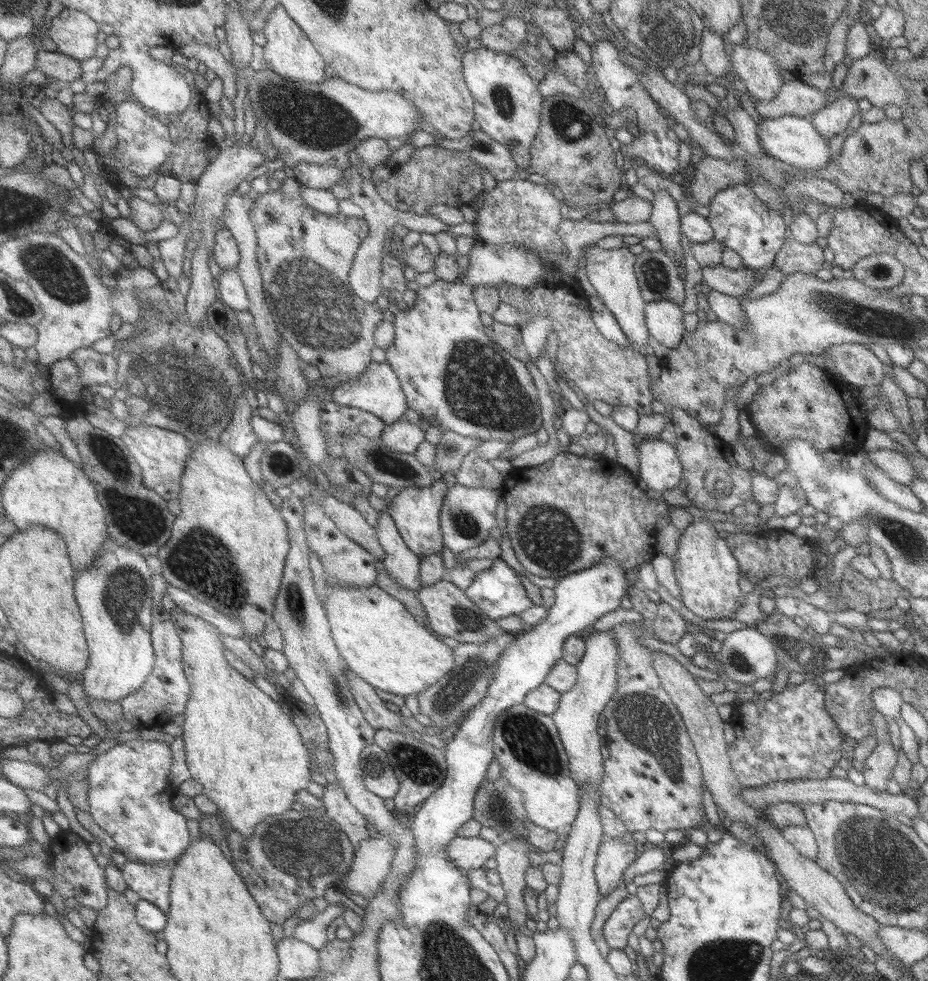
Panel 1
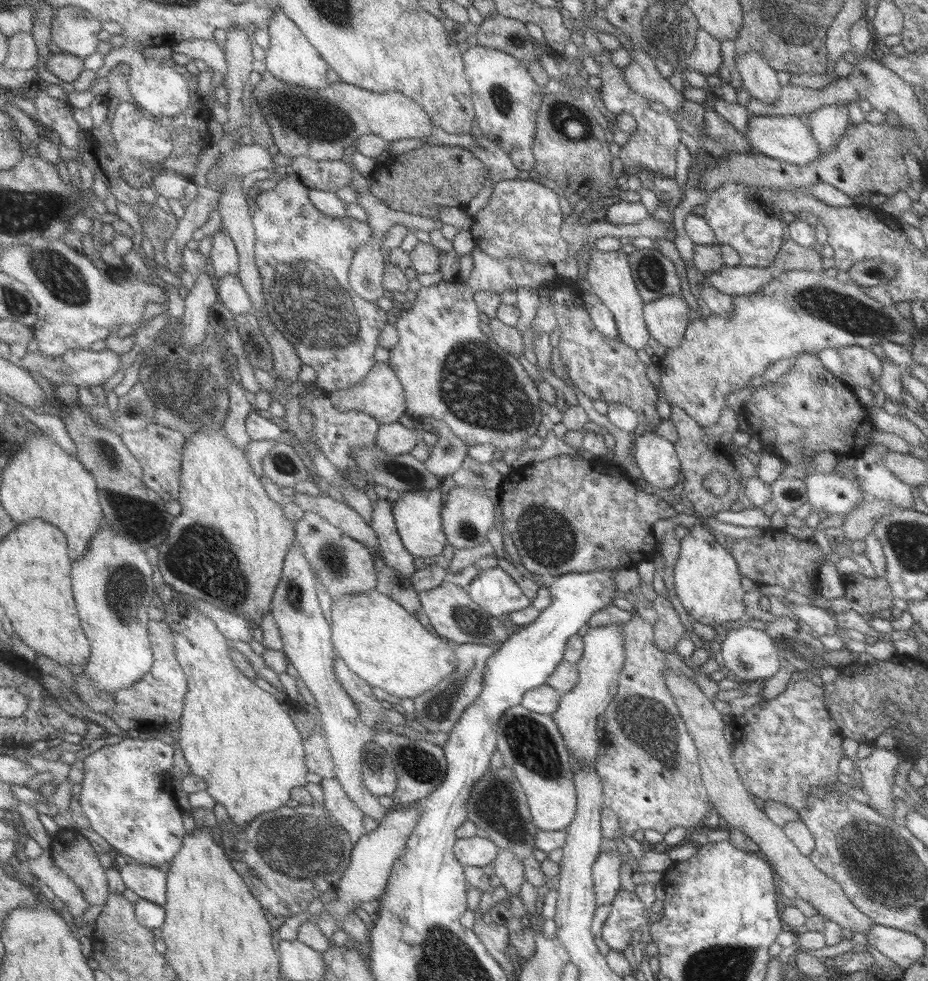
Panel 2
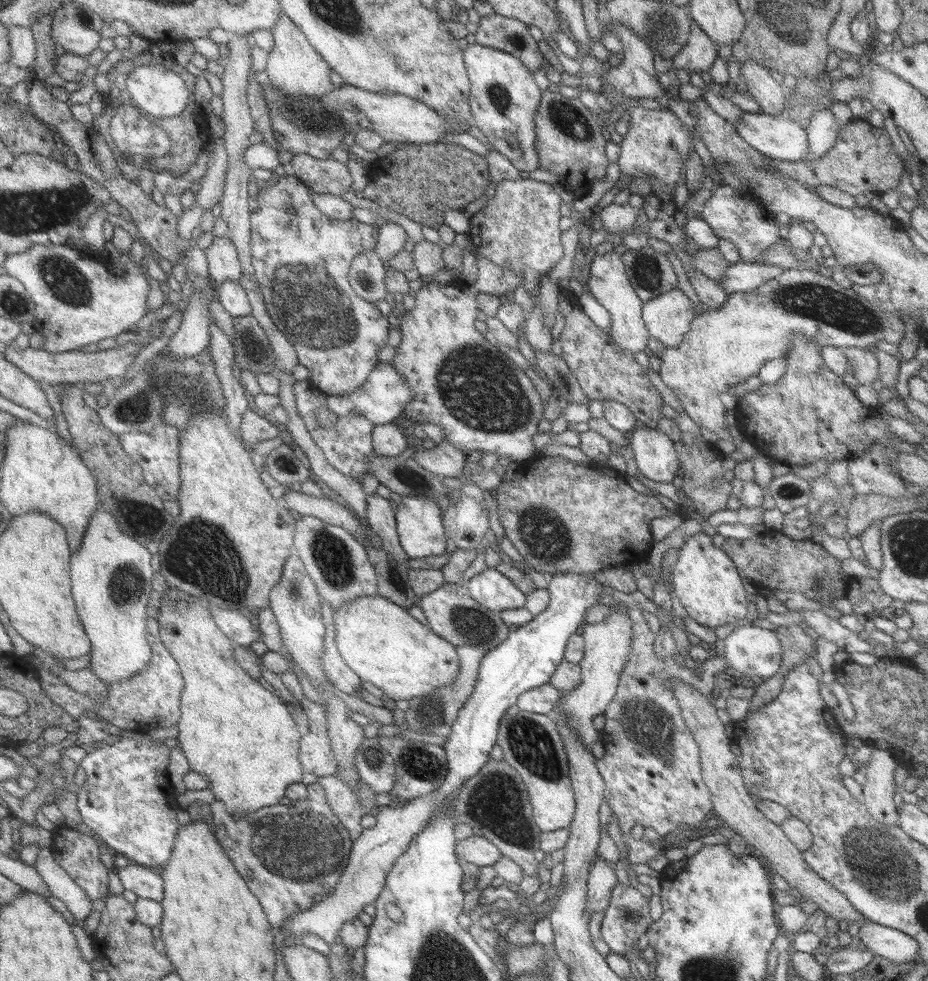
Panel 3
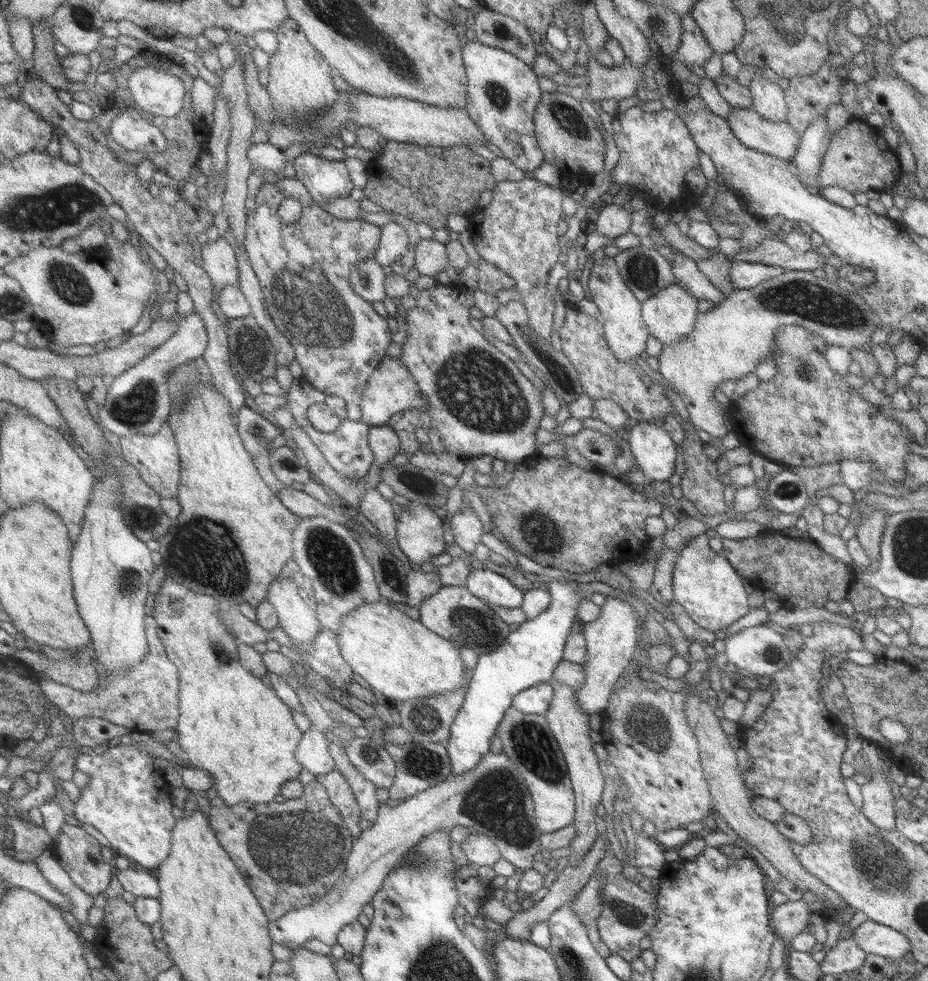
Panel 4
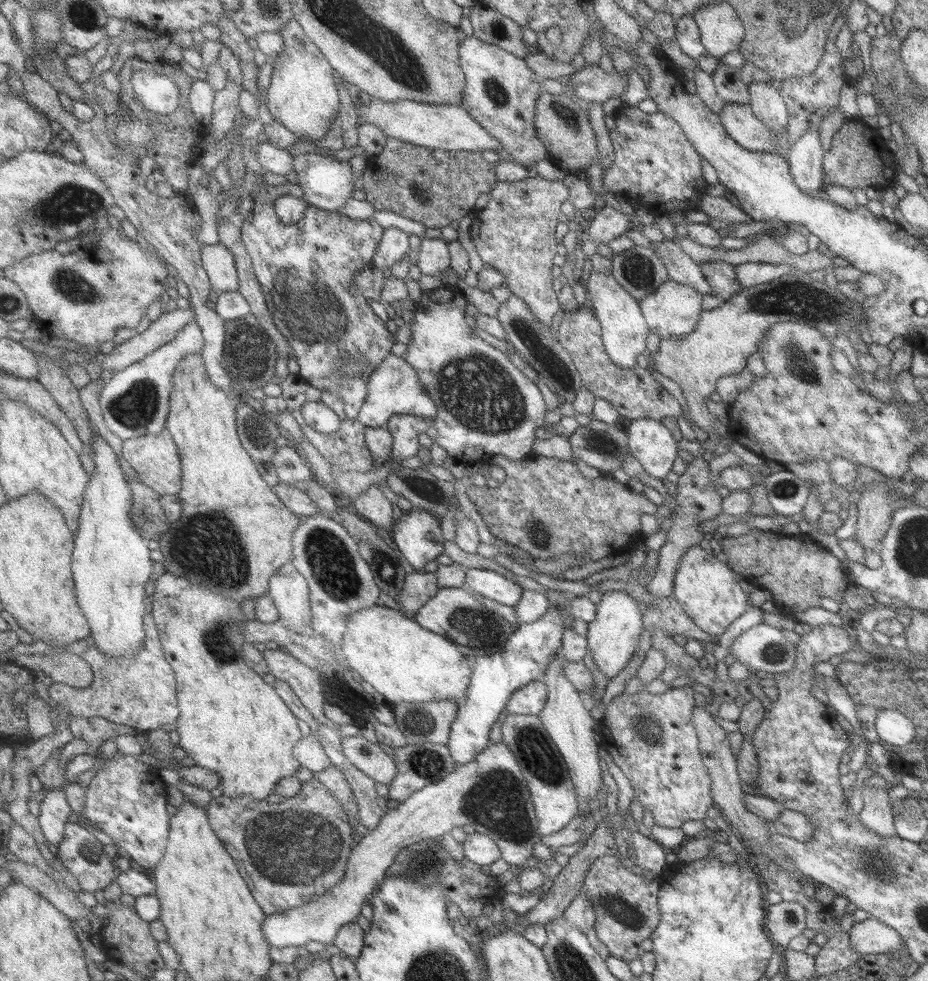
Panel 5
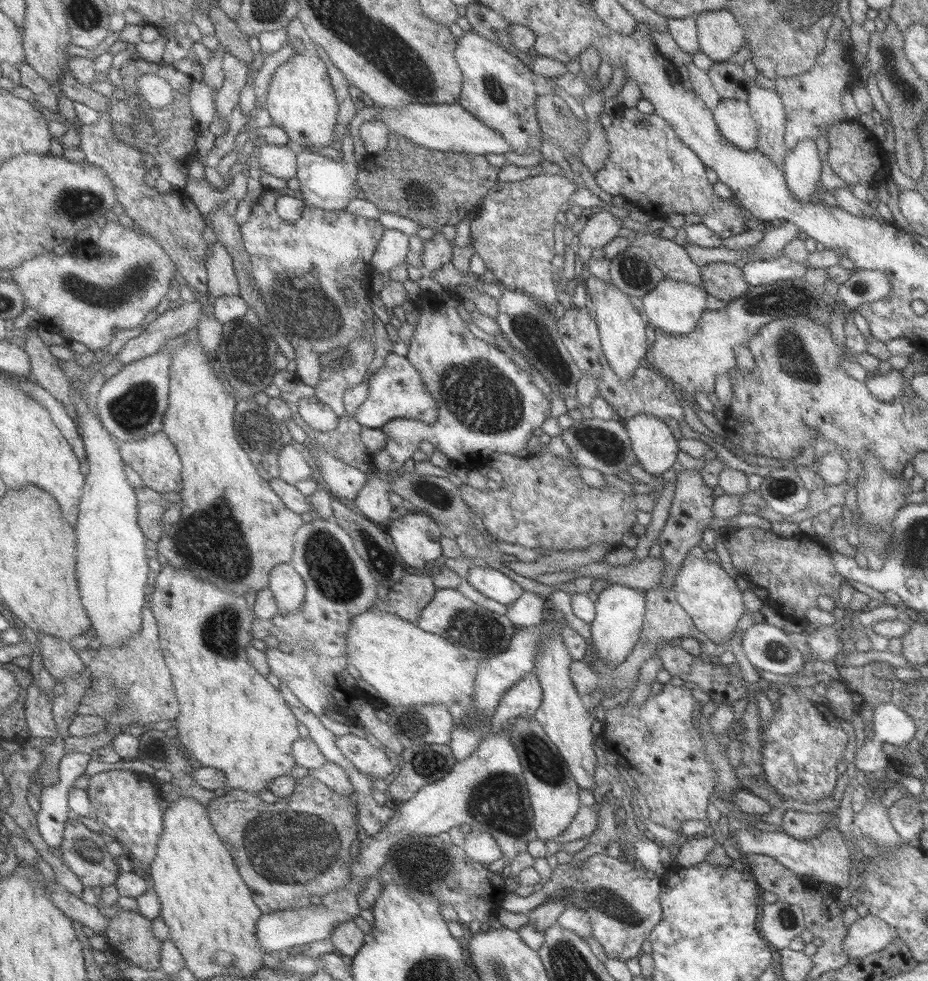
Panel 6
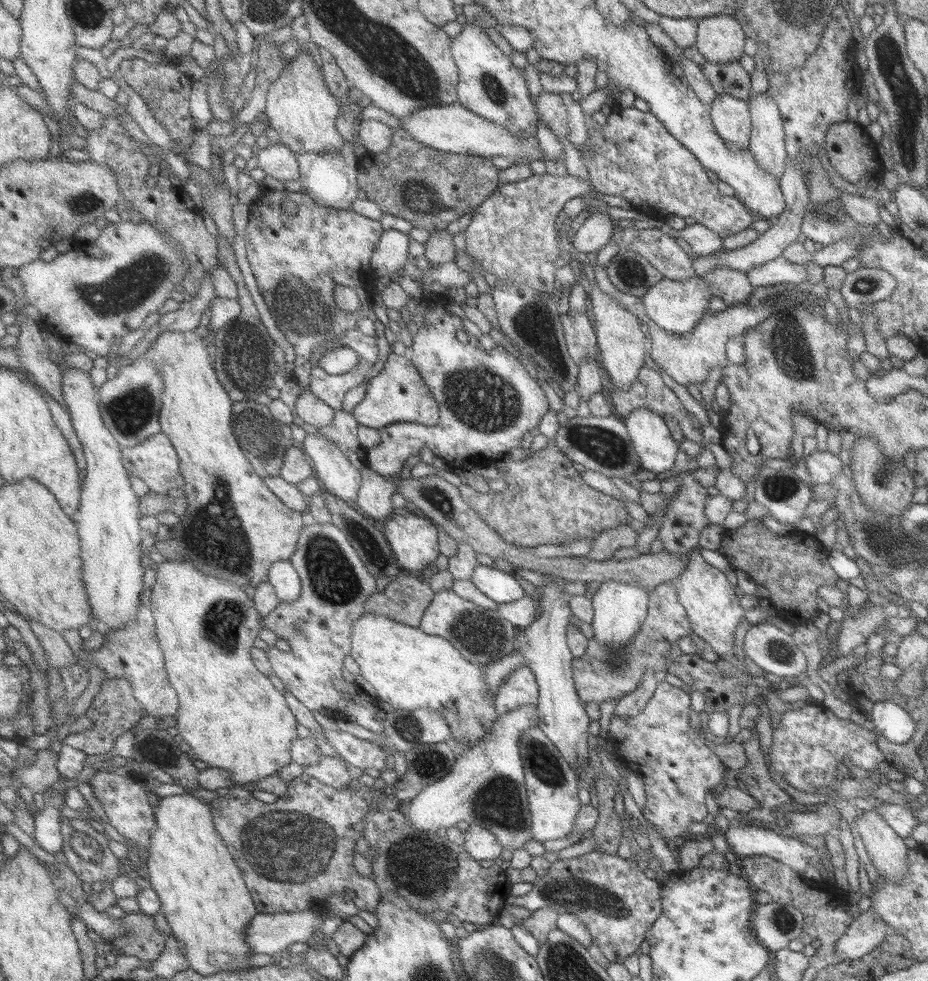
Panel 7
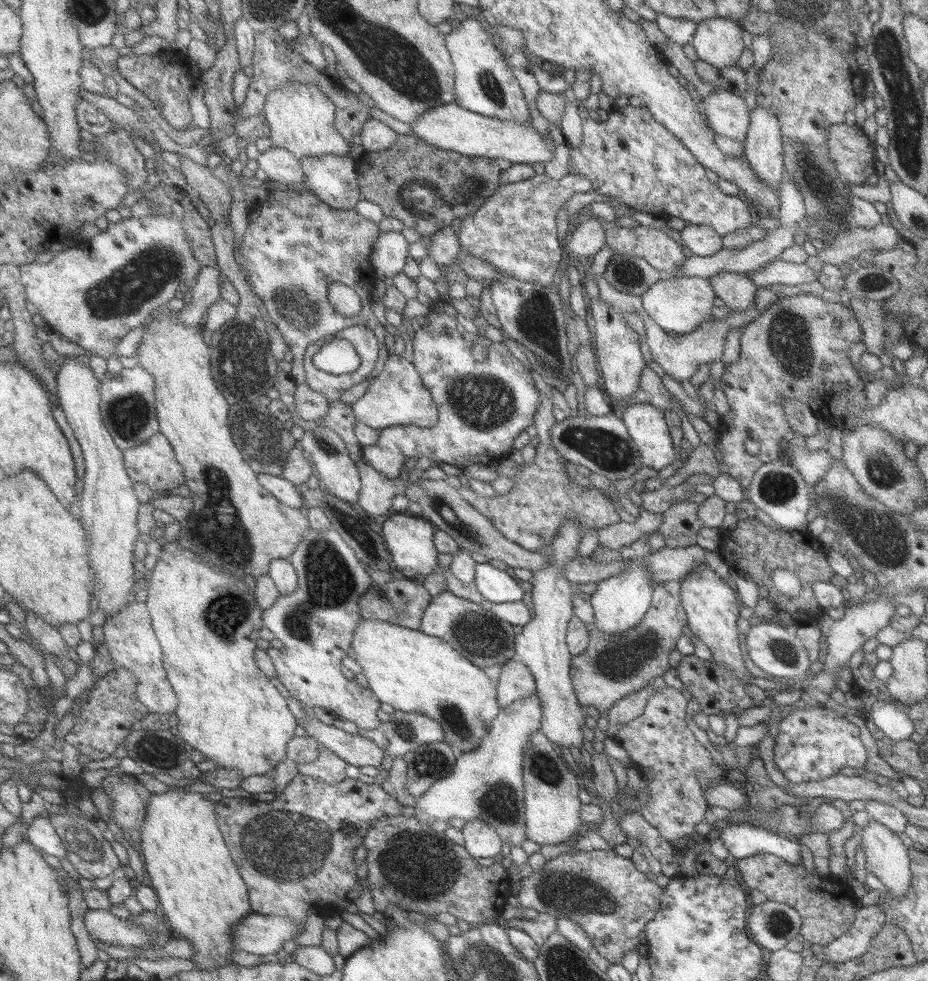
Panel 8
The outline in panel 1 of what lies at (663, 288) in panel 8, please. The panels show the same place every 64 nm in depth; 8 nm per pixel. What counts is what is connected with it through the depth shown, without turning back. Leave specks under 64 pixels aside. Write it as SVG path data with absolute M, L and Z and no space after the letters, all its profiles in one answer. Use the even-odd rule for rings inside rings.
M659 300L657 302L648 302L644 306L644 321L649 336L659 344L665 346L668 350L677 347L683 339L685 330L681 317L684 312L681 311L681 305L677 306L670 300Z

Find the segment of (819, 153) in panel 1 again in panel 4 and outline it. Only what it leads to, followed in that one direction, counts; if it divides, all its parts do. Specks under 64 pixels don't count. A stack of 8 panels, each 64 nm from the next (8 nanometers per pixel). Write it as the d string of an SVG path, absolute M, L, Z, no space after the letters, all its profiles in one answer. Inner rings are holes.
M736 107L725 120L735 138L747 148L779 160L794 157L800 134L785 121L771 122L760 117L753 109Z

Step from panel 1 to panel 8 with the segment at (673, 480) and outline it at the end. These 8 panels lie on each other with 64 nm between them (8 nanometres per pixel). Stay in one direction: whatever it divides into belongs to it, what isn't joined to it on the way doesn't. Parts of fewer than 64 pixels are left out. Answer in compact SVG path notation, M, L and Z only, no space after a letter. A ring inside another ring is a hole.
M632 404L619 417L635 443L642 466L658 471L673 462L673 441L661 410L650 404Z

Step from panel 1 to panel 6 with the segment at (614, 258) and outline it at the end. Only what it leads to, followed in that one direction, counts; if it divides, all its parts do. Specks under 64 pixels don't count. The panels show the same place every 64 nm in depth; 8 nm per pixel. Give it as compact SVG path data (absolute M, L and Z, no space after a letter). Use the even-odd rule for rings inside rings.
M589 276L583 286L593 306L593 318L597 325L602 356L619 378L629 378L639 367L637 362L644 358L648 350L649 345L645 337L646 321L639 311L635 310L630 298L623 292L619 292L610 282L605 284Z

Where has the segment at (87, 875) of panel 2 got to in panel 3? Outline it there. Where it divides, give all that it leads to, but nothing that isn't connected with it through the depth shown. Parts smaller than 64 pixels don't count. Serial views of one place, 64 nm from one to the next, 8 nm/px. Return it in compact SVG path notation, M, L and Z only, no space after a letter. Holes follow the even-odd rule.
M67 824L65 828L61 828L61 832L55 834L55 840L52 840L50 847L57 862L77 881L93 902L109 896L110 874L114 868L107 868L101 862L99 850L106 848L99 838L91 838L89 834L77 832L72 825Z

